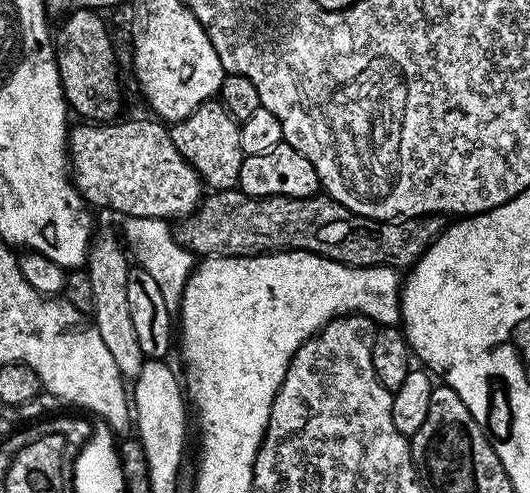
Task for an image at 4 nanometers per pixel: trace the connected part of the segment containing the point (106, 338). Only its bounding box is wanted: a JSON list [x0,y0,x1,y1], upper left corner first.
[85,231,145,379]

